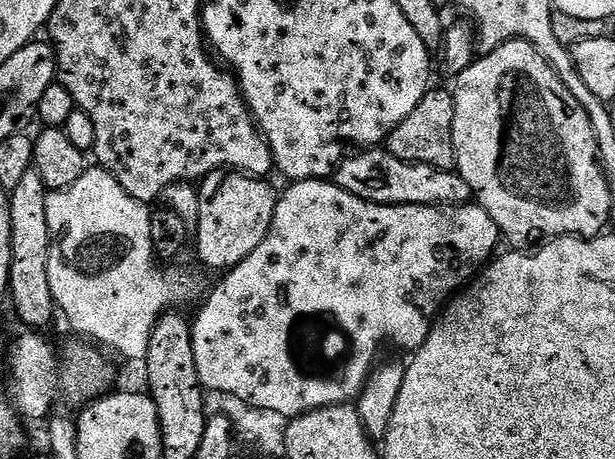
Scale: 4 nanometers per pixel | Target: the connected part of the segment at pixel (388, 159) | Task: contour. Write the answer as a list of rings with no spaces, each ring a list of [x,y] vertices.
[[[367,147],[344,157],[333,180],[345,191],[382,205],[466,205],[472,200],[469,183],[458,172],[402,161],[383,147]]]

